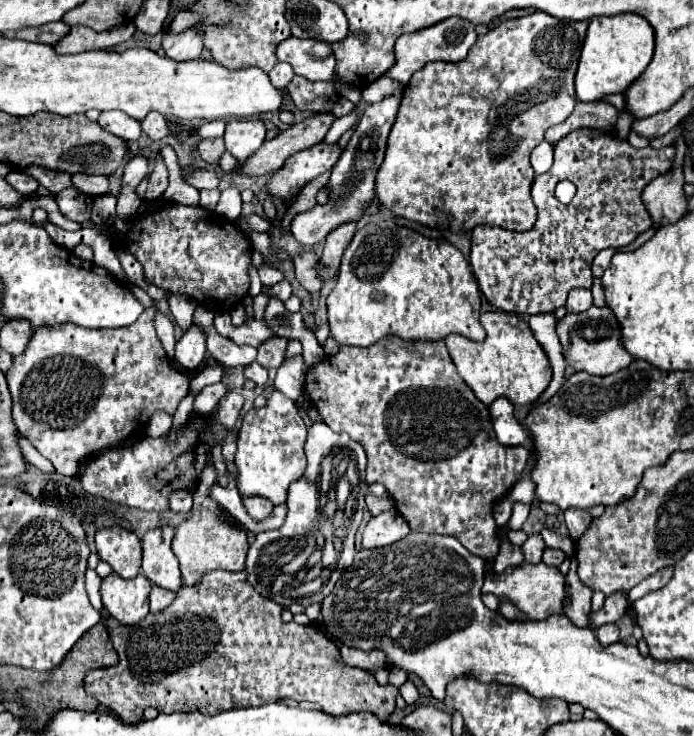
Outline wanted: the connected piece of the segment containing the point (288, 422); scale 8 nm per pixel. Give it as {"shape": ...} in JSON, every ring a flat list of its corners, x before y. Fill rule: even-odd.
{"shape":[[279,390,271,392,265,408,253,408,243,416,235,464,239,468,239,494,241,496,265,496,273,504,283,504,291,482,303,476,307,460,303,444,307,428,297,412,297,404]]}

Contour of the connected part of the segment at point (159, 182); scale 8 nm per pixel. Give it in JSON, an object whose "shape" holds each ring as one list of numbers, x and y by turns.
{"shape":[[159,156,157,162,155,162,155,172,149,176,149,188,147,188,147,194,145,194,145,200,157,200,163,196,165,188,169,184,169,178,167,178,167,166,163,162,163,158]]}

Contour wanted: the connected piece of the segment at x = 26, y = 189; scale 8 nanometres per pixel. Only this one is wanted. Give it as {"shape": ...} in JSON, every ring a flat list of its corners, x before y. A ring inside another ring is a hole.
{"shape":[[17,170,9,172,9,174,5,176,5,180,7,180,17,192,23,192,23,194,33,194,33,192,39,188,39,182,33,180,33,176,29,176,29,174,25,174,25,172,17,172]]}

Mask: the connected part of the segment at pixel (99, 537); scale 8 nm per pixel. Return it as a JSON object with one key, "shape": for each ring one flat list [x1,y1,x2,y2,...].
{"shape":[[121,526,101,528,95,534,97,554,105,560,119,576,135,578,141,568,141,540]]}

